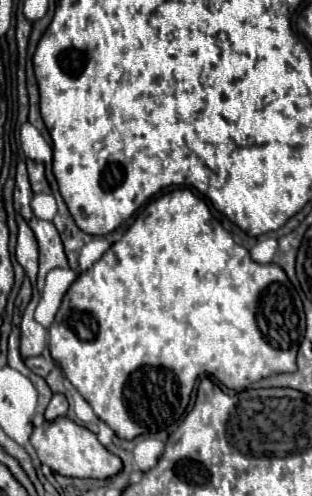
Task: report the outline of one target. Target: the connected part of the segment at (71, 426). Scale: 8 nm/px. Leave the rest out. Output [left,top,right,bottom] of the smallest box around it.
[30,417,122,479]

